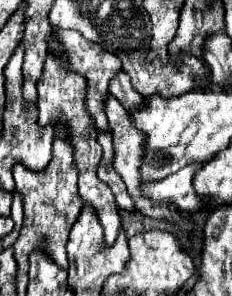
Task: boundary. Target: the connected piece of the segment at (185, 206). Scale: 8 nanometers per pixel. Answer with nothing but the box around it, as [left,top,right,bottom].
[142,164,204,212]

